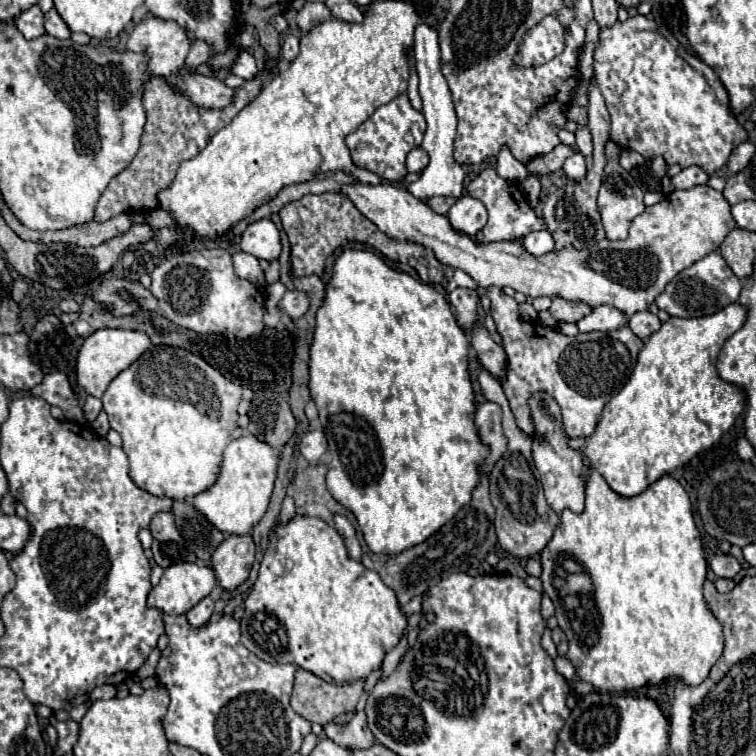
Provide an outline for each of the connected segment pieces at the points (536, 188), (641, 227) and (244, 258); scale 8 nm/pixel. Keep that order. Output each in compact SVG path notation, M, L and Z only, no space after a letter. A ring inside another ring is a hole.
M528 176L525 180L523 180L519 184L520 189L525 193L527 193L528 199L532 199L534 197L538 197L541 191L540 180L537 176Z
M347 183L341 187L341 195L389 237L427 245L443 265L463 269L481 287L509 285L529 297L561 297L587 303L589 307L613 305L627 317L645 311L679 271L717 251L729 231L735 229L725 197L709 185L697 185L685 191L673 191L663 201L647 207L633 219L625 241L603 239L593 249L565 249L535 257L519 241L477 245L471 237L457 233L445 215L437 215L421 199L393 183Z
M233 253L233 267L235 267L237 277L247 279L251 283L259 283L259 287L267 287L263 271L259 267L259 261L253 255L249 255L249 253Z

